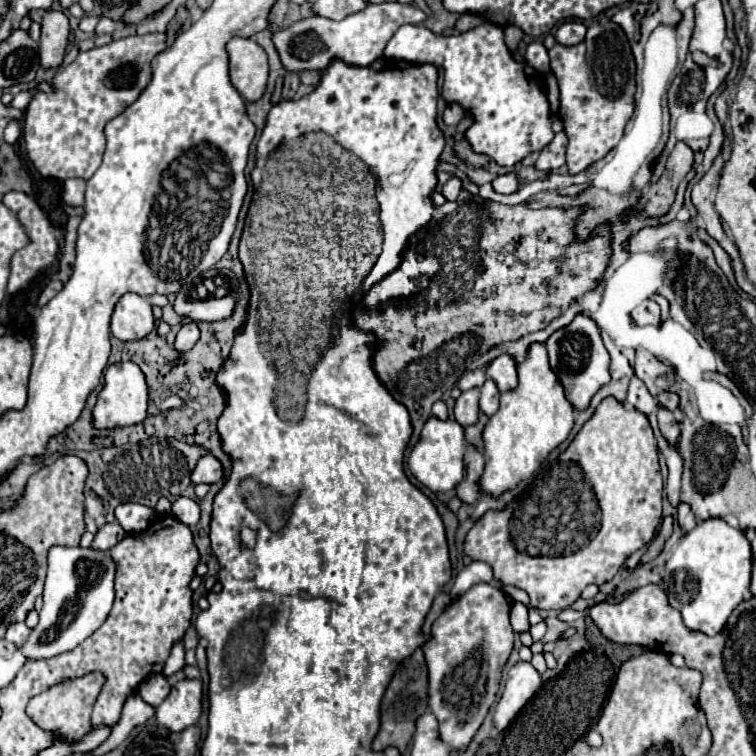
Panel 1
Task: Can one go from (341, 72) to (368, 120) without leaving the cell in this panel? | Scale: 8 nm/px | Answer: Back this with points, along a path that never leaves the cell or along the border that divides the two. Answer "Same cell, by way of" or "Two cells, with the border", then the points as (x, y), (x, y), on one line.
Same cell, by way of (333, 78), (335, 86), (341, 93), (346, 119), (355, 128)

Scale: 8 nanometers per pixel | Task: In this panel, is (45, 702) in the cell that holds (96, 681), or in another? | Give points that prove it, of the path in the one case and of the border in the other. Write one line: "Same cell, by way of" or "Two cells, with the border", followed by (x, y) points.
Same cell, by way of (72, 689), (44, 700)

